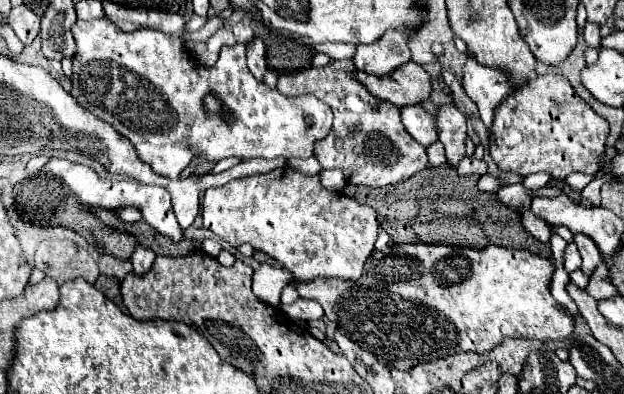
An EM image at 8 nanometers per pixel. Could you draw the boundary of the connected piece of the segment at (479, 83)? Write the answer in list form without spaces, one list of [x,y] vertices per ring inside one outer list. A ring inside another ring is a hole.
[[[468,58],[464,64],[464,78],[462,78],[464,92],[468,96],[492,96],[498,98],[494,102],[502,102],[508,94],[514,94],[518,86],[506,78],[506,70],[494,70],[490,66],[482,66]]]

